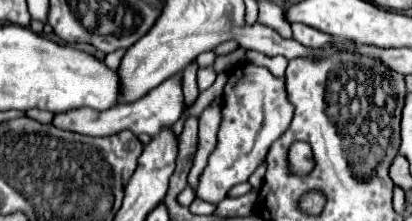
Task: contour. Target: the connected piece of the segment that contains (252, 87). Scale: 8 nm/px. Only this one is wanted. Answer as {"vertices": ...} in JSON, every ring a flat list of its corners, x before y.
{"vertices":[[246,63,242,69,232,69,224,87,222,123,218,131,218,145,208,159,206,171,198,185,198,197,210,203,220,203,228,189,246,183,250,175,266,163,270,145,282,135,294,117,294,105,288,101,286,79,274,77,266,67]]}

